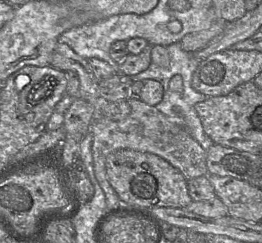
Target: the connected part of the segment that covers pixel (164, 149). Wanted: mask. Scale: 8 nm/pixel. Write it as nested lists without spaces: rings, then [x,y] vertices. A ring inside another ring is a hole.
[[[127,99],[131,111],[123,120],[113,121],[106,117],[96,118],[90,125],[93,135],[92,156],[95,177],[103,190],[108,208],[122,204],[106,175],[106,158],[118,149],[130,149],[155,154],[178,169],[189,180],[208,174],[206,150],[189,134],[185,126],[170,121],[155,106],[143,101]]]

